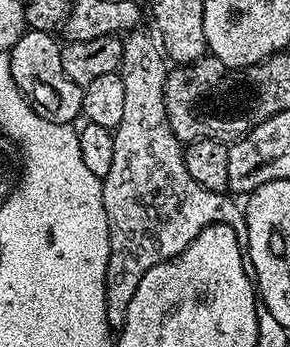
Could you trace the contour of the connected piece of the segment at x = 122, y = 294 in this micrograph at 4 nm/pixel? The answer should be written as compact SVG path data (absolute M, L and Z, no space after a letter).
M135 29L125 36L122 44L120 74L124 81L124 114L120 116L120 125L113 128L112 169L108 169L108 177L102 180L102 200L110 234L110 256L106 266L106 312L110 326L114 329L121 328L122 322L126 320L128 301L132 301L132 293L136 293L140 277L144 277L152 265L178 258L198 232L213 223L227 223L239 233L246 230L243 208L239 204L237 207L229 199L229 194L209 191L196 185L196 181L192 181L192 173L188 173L184 165L183 144L172 133L166 112L168 60L155 36L150 35L145 35L142 29Z

